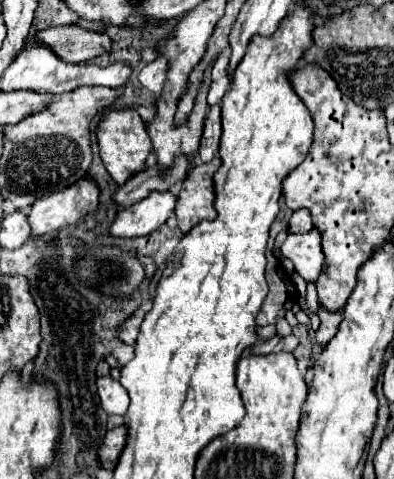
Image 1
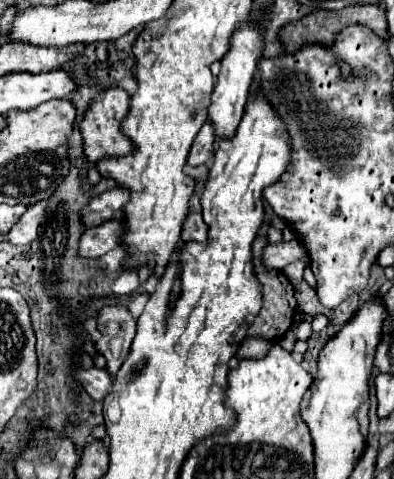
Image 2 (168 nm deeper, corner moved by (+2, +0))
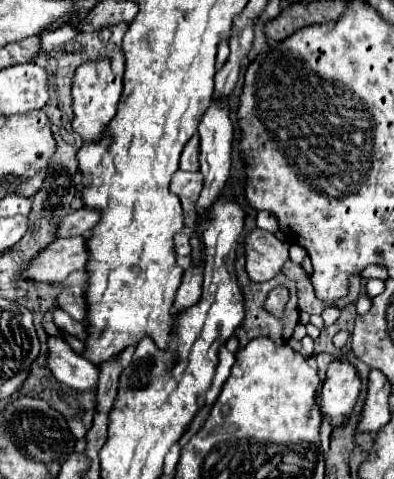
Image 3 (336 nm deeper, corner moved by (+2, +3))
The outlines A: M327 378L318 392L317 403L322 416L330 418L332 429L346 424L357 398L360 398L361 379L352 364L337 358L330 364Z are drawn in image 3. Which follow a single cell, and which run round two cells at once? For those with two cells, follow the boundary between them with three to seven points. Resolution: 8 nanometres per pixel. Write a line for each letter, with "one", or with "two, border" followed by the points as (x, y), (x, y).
A: one

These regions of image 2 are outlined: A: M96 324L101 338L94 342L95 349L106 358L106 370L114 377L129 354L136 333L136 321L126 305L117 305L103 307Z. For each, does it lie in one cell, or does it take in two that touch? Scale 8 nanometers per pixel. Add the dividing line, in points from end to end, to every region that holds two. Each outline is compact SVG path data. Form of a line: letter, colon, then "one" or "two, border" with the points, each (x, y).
A: one

